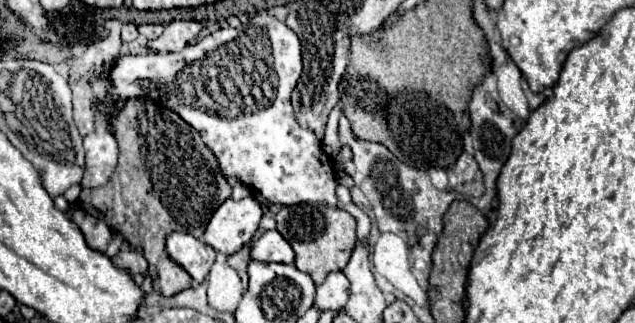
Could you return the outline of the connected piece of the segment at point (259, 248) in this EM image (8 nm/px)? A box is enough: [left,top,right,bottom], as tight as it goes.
[249,231,295,263]

